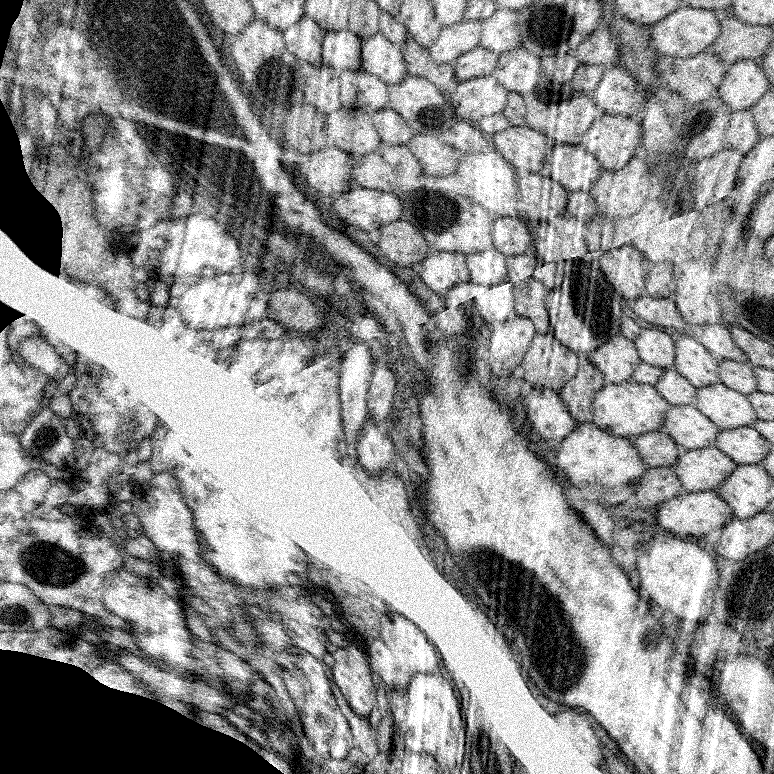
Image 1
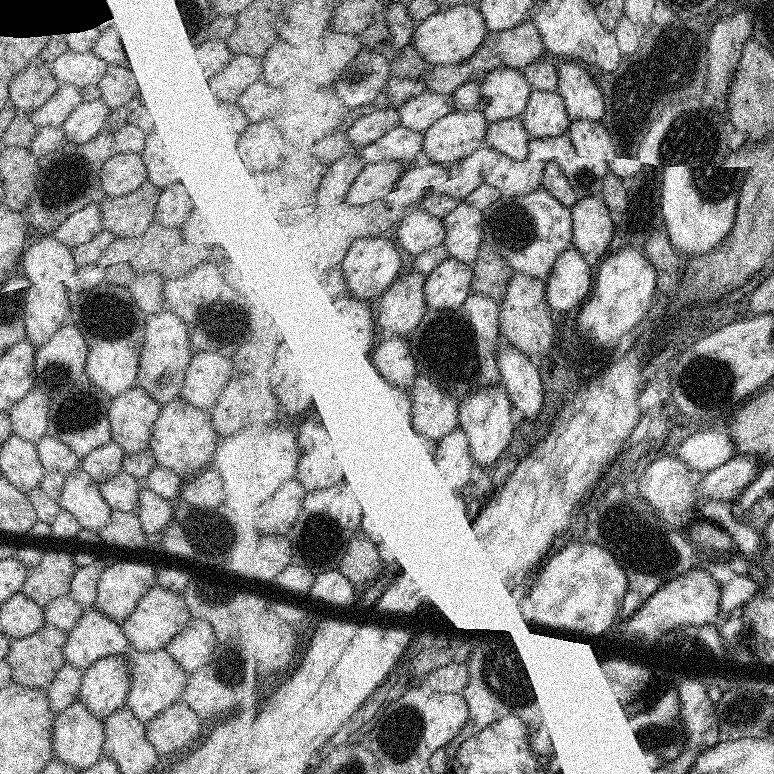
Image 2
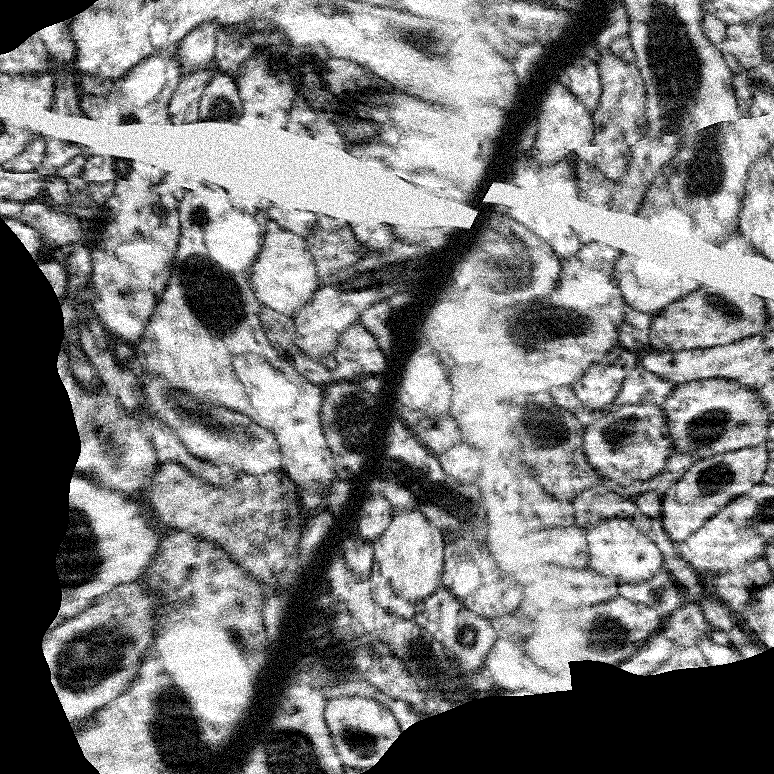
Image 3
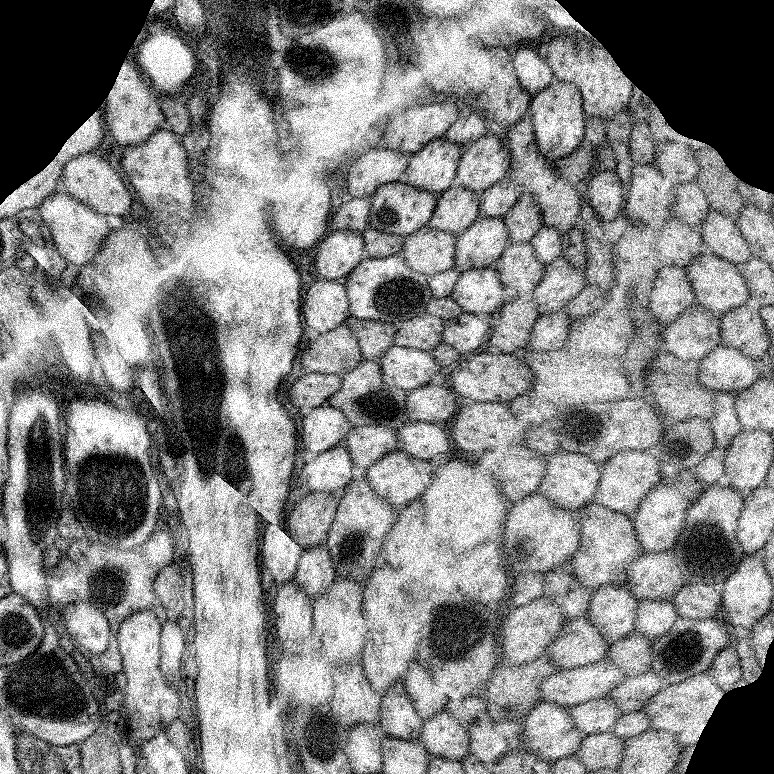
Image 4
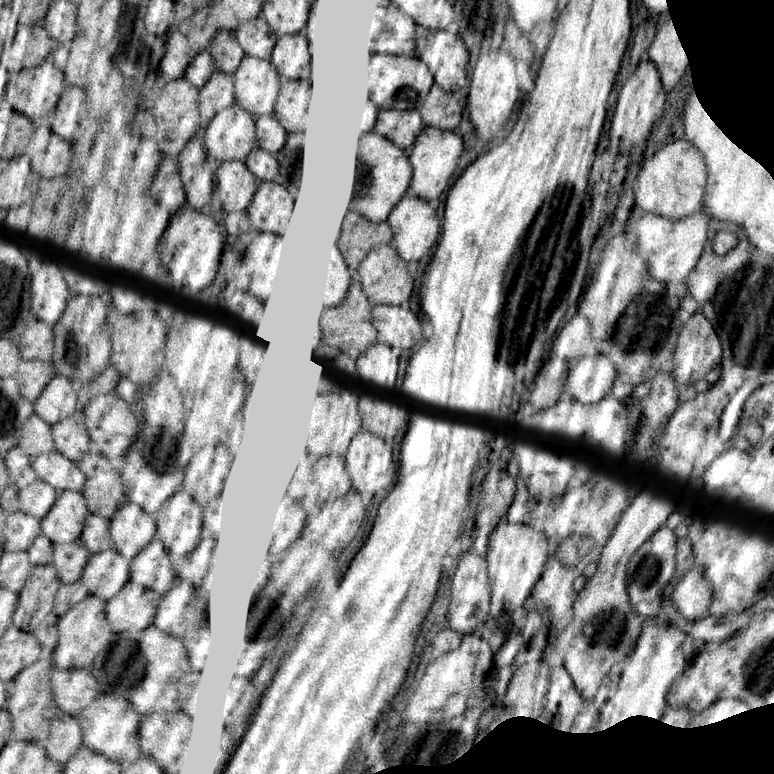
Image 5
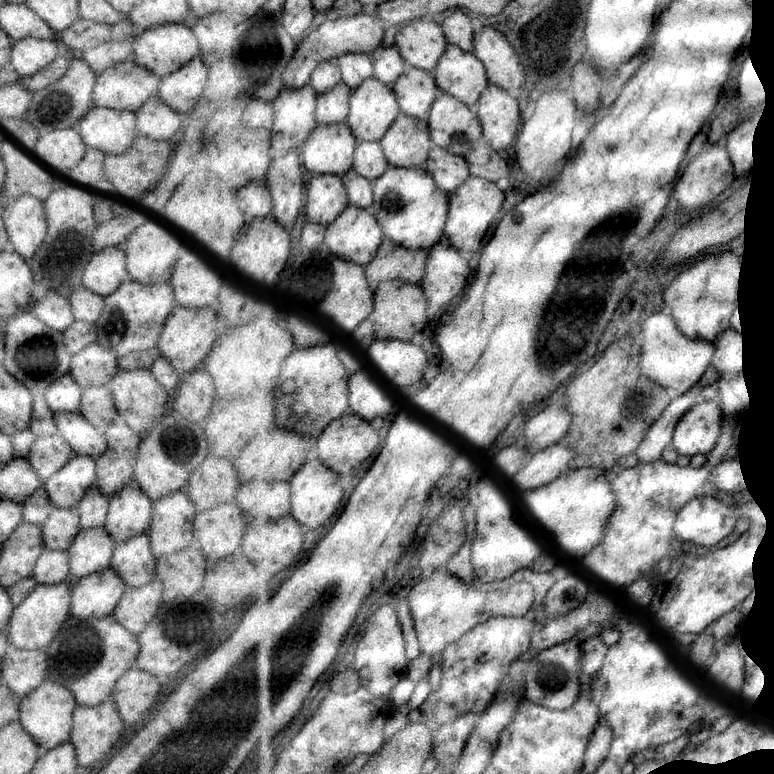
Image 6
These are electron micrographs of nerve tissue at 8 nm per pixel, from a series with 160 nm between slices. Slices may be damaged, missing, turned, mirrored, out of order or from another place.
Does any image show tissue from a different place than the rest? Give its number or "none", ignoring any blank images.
3

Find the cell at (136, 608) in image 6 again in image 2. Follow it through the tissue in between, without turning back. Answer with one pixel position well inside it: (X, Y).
(194, 646)

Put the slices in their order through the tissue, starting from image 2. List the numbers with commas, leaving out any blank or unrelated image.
2, 4, 5, 6, 1

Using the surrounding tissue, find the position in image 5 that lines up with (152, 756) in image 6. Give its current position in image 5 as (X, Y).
(251, 767)

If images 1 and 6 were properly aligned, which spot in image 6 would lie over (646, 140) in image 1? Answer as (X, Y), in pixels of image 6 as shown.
(143, 227)

